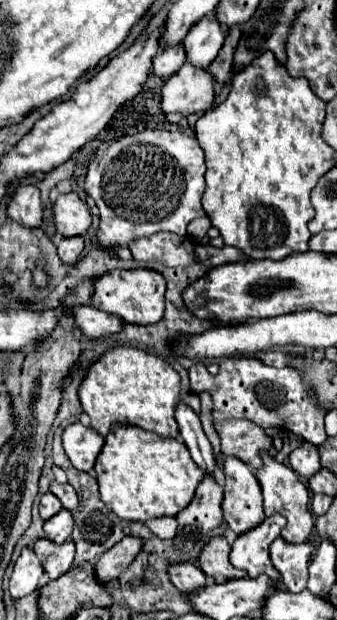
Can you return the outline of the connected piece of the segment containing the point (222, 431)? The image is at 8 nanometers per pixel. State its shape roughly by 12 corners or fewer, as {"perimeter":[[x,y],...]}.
{"perimeter":[[250,419],[214,425],[222,453],[260,469],[272,439]]}

